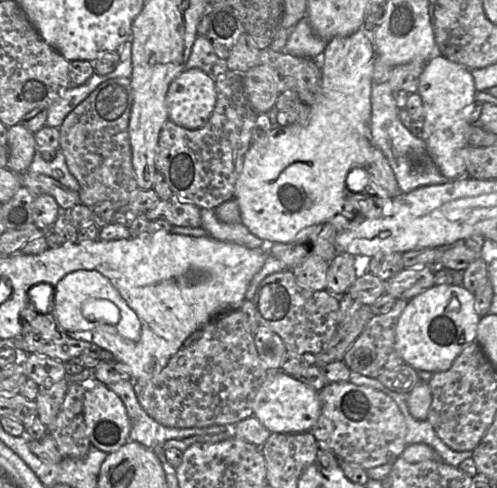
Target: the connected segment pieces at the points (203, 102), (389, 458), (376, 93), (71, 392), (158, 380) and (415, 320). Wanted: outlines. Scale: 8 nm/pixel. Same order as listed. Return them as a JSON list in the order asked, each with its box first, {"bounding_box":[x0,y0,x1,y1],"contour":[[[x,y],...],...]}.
[{"bounding_box":[168,68,216,130],"contour":[[[199,68],[185,69],[169,85],[168,118],[189,130],[207,124],[216,105],[215,79]]]},{"bounding_box":[309,382,407,470],"contour":[[[348,382],[327,383],[318,391],[321,413],[309,432],[316,438],[320,448],[333,452],[337,458],[356,464],[365,470],[394,463],[407,446],[407,427],[396,402],[387,394],[372,387]]]},{"bounding_box":[370,82,450,193],"contour":[[[387,82],[371,86],[370,129],[373,145],[386,156],[395,174],[400,192],[408,193],[418,187],[444,184],[450,181],[436,166],[428,154],[425,142],[412,134],[400,121],[398,106],[392,96],[392,89]]]},{"bounding_box":[48,382,92,458],"contour":[[[81,382],[70,383],[56,420],[48,427],[63,457],[84,458],[92,447],[83,415],[86,391]]]},{"bounding_box":[132,309,269,426],"contour":[[[240,309],[229,311],[200,330],[200,338],[182,347],[158,375],[149,380],[132,380],[143,410],[163,426],[235,425],[253,416],[253,399],[269,371],[259,358],[246,315]]]},{"bounding_box":[396,283,480,373],"contour":[[[454,283],[435,284],[408,301],[396,326],[396,349],[404,364],[408,364],[415,370],[430,371],[432,373],[445,371],[450,368],[462,350],[476,340],[480,318],[475,310],[474,294],[463,285]]]}]

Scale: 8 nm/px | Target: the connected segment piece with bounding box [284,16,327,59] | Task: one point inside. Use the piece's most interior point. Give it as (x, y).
(303, 42)

